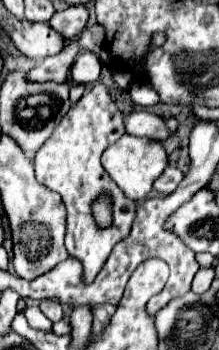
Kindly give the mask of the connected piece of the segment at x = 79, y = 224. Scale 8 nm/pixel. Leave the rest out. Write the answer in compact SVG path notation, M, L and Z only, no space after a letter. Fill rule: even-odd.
M94 83L86 89L82 99L64 115L64 119L56 125L50 139L38 149L34 165L36 165L36 179L62 195L62 201L68 209L68 227L66 227L66 249L68 253L82 263L82 281L92 283L98 271L104 267L112 247L122 241L136 217L136 203L122 195L122 189L112 181L112 177L104 171L100 163L102 151L116 143L126 133L122 111L110 97L110 91L104 83ZM98 193L110 193L114 201L114 223L110 229L96 227L92 219L90 203Z

